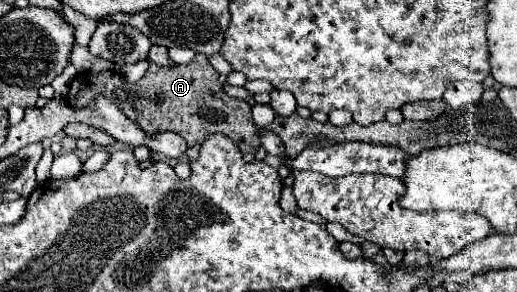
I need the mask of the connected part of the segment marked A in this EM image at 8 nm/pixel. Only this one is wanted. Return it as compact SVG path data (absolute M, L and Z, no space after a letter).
M198 55L188 65L176 67L158 67L156 63L150 63L144 77L136 83L126 83L120 73L110 71L78 73L70 83L66 101L70 107L84 107L96 95L112 99L112 103L116 103L124 111L124 115L136 121L146 133L174 131L182 135L188 143L190 161L198 157L198 149L210 133L228 135L242 153L256 153L256 149L260 147L260 137L250 115L250 105L244 99L228 97L222 91L218 73L202 55Z

